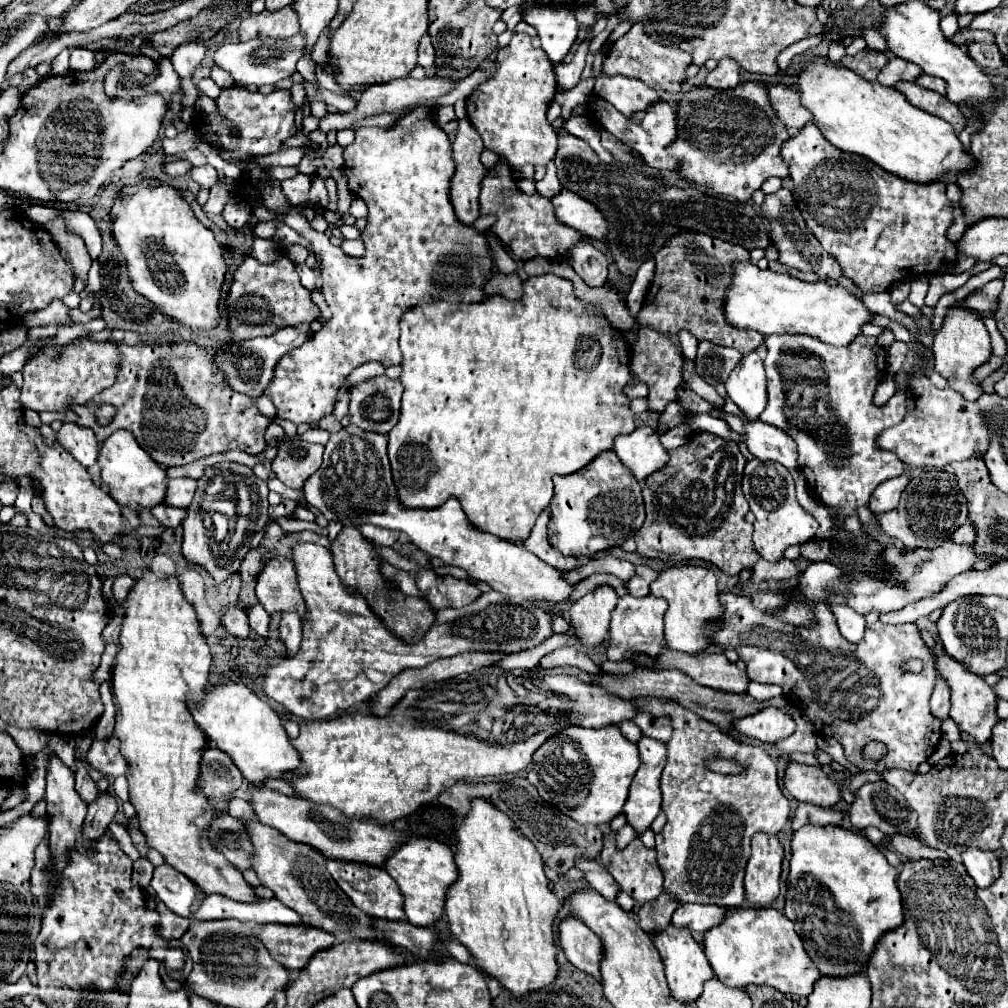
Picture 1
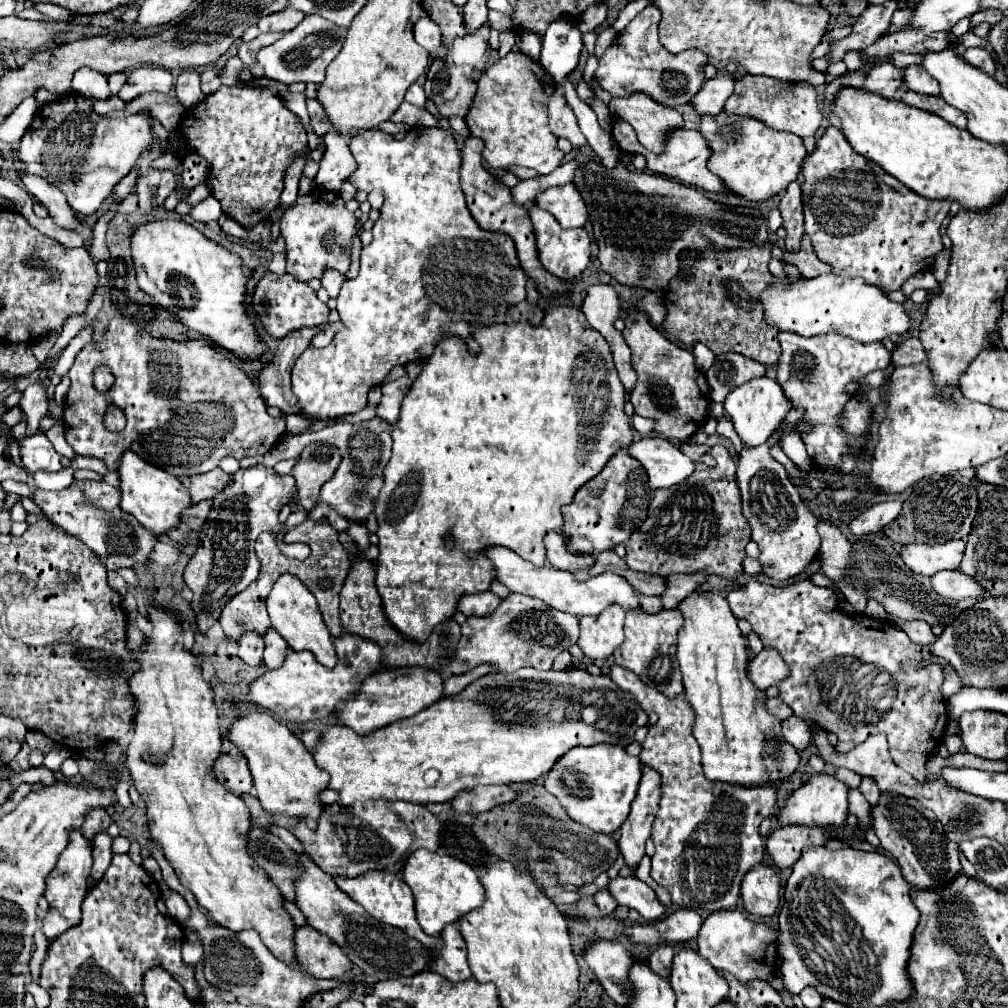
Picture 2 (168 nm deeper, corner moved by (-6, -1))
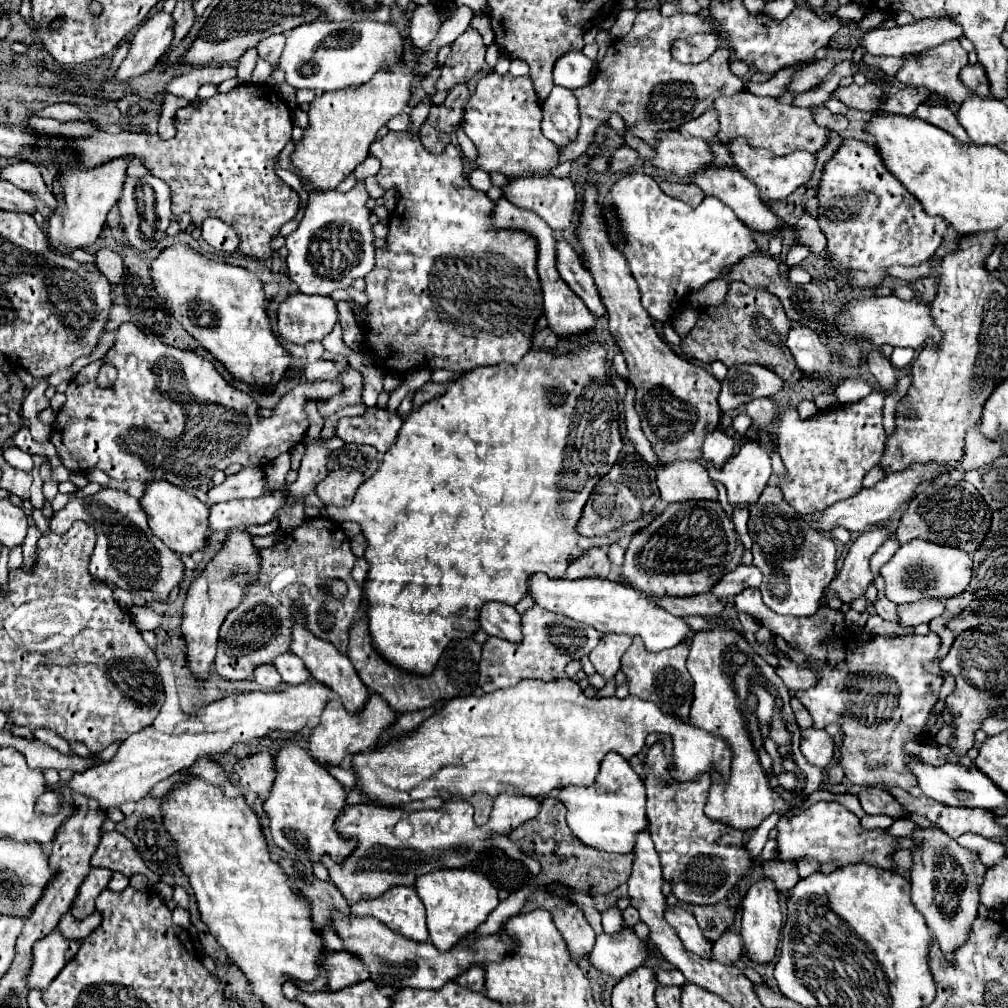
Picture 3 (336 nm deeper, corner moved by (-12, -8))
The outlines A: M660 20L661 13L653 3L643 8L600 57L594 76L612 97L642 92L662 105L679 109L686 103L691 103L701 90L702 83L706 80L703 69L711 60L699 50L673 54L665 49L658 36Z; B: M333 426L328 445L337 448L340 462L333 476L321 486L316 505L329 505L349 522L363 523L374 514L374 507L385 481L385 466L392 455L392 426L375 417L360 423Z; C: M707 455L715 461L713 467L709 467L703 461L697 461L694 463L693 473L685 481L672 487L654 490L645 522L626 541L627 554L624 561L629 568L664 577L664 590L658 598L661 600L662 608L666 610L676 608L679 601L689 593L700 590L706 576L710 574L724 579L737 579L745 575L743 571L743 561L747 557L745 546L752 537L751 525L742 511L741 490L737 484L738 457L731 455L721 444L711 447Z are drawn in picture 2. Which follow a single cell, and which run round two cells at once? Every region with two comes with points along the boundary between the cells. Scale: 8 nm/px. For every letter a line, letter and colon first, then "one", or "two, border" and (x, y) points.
A: one
B: one
C: two, border (706, 575), (700, 572), (675, 572), (664, 578)

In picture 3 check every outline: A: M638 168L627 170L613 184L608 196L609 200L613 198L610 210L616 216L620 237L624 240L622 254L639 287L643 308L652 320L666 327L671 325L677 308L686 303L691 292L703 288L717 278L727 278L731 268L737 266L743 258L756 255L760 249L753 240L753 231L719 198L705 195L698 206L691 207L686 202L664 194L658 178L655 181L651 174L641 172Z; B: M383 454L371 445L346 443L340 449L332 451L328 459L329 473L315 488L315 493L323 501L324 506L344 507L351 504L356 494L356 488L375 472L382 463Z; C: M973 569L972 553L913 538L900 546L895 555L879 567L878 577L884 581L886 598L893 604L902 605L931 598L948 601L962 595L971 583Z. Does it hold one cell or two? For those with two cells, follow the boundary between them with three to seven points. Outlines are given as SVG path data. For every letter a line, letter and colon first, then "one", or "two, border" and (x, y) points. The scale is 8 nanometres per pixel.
A: one
B: one
C: one

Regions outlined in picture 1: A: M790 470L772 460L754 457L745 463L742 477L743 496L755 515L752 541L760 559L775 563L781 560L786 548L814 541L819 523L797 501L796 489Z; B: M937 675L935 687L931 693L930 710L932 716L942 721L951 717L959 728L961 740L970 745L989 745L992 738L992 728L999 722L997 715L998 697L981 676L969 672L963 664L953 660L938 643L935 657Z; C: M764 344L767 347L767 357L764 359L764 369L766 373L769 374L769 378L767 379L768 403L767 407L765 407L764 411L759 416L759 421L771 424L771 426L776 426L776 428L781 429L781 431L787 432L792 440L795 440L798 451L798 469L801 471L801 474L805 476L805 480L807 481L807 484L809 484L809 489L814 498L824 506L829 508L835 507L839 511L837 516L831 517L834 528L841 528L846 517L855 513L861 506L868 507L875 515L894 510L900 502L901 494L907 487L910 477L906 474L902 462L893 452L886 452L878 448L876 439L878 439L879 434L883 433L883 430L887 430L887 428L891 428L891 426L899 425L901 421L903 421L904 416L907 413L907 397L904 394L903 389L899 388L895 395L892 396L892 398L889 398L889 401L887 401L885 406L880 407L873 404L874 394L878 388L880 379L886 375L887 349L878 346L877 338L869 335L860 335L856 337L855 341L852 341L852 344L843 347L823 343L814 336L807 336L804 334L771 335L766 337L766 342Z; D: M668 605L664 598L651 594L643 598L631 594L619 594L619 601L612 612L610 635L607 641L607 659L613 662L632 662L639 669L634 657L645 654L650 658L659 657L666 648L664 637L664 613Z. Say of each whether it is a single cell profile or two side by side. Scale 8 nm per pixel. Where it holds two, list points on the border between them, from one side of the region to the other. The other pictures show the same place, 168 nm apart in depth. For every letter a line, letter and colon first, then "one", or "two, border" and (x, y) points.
A: one
B: two, border (937, 674), (942, 677), (949, 689), (950, 708), (948, 714), (950, 716)
C: two, border (905, 472), (883, 481), (872, 492), (867, 504), (868, 506)
D: one

